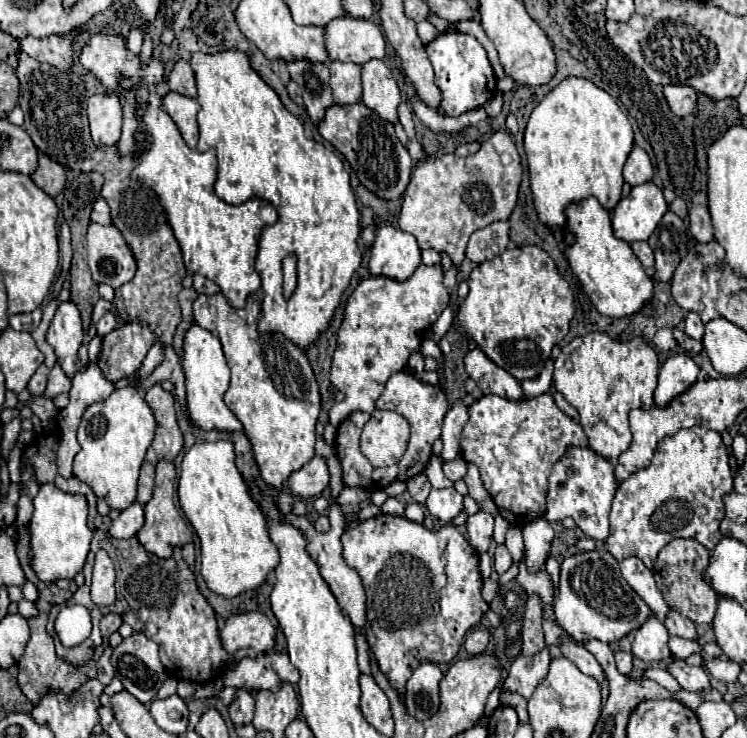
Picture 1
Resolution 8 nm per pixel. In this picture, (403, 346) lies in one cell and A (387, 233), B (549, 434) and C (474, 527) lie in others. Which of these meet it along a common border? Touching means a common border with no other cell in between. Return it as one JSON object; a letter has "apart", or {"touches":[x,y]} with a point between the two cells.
{"A":{"touches":[393,277]},"B":"apart","C":"apart"}

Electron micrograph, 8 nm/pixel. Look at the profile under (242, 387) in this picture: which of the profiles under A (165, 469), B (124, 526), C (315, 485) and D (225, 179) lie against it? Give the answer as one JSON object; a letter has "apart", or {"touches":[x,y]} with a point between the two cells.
{"A":"apart","B":"apart","C":{"touches":[298,470]},"D":{"touches":[274,333]}}

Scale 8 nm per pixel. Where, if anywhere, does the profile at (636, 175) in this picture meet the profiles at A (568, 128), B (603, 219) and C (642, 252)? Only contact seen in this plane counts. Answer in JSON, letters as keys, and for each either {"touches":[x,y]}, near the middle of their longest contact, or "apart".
{"A":{"touches":[625,162]},"B":"apart","C":"apart"}

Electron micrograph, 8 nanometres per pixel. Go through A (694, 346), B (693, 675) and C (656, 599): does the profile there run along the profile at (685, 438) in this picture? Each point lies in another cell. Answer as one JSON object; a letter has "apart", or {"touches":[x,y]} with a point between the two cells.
{"A":"apart","B":"apart","C":{"touches":[639,559]}}

